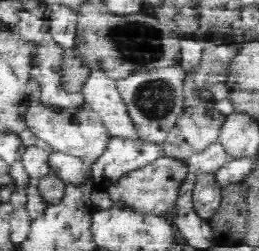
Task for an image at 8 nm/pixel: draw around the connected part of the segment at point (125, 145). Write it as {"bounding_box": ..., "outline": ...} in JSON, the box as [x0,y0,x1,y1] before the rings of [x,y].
{"bounding_box":[90,136,165,190],"outline":[[[109,136],[105,150],[94,160],[90,169],[97,188],[105,190],[121,176],[152,164],[165,157],[161,146],[144,145],[120,136]]]}

